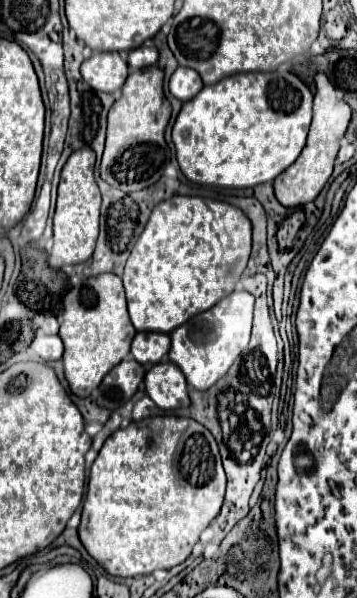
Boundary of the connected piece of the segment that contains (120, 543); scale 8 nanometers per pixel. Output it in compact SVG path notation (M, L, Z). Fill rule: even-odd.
M158 415L158 417L146 417L140 421L132 421L128 427L114 431L106 443L102 445L92 469L90 469L90 483L88 483L88 497L84 501L82 507L82 523L78 527L80 533L80 541L86 547L86 551L110 573L116 577L136 577L136 575L148 575L156 569L172 569L180 563L184 563L190 553L192 547L198 543L200 533L210 525L210 521L220 513L222 501L224 501L224 489L226 489L226 475L222 469L222 461L220 461L220 453L218 453L218 445L214 441L214 437L210 435L210 431L200 425L198 421L190 419L190 417L176 417L176 415Z

